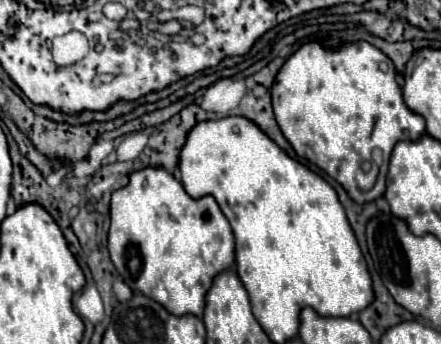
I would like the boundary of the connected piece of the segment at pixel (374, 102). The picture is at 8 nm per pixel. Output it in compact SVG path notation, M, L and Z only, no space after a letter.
M364 40L350 42L340 48L324 48L320 42L308 42L300 46L300 50L296 50L284 62L284 66L280 68L274 80L272 106L274 106L276 122L284 138L294 148L294 152L300 158L316 164L330 178L342 184L348 196L358 204L372 202L384 194L382 182L368 192L362 192L358 188L356 172L360 170L362 160L370 160L374 148L384 150L388 156L396 142L418 140L424 134L424 118L410 112L402 100L402 90L396 82L396 70L394 70L392 60L384 52L380 52L378 48L374 48L372 44Z

